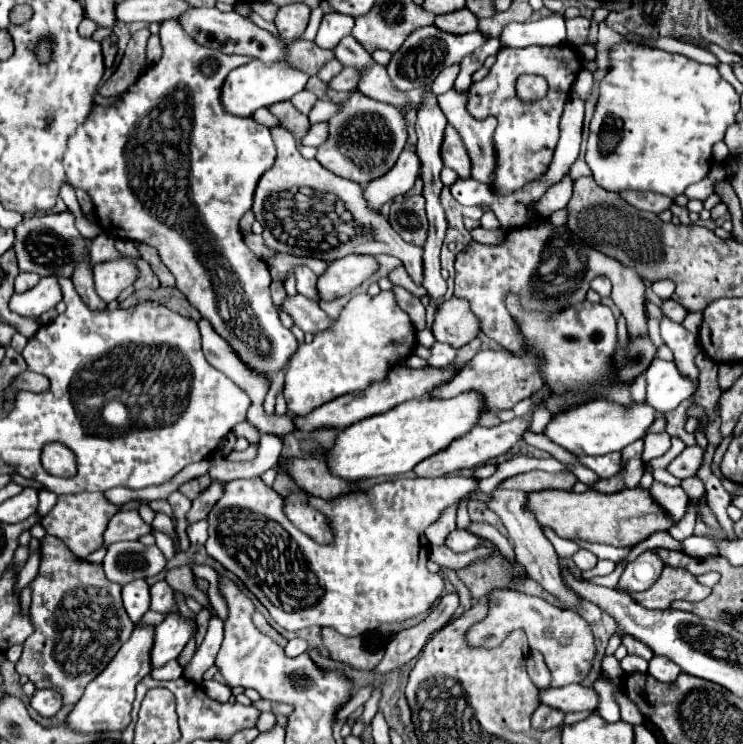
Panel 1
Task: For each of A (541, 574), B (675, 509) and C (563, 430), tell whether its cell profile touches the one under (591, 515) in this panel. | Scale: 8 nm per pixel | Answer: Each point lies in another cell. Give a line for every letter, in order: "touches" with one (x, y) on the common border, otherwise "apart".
A: touches (532, 511)
B: touches (661, 506)
C: apart

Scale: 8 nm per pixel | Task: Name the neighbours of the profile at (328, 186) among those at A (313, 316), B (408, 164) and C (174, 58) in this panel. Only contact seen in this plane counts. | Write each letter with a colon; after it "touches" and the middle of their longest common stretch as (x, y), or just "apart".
A: apart
B: touches (367, 200)
C: touches (268, 169)

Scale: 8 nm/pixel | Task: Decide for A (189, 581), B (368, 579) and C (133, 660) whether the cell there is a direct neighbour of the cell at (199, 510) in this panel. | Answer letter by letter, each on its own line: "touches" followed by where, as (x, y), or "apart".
A: apart
B: touches (215, 503)
C: apart

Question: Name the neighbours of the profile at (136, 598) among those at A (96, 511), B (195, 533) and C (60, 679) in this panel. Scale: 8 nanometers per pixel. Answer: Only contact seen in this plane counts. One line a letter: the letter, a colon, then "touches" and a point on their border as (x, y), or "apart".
A: apart
B: apart
C: touches (125, 608)

